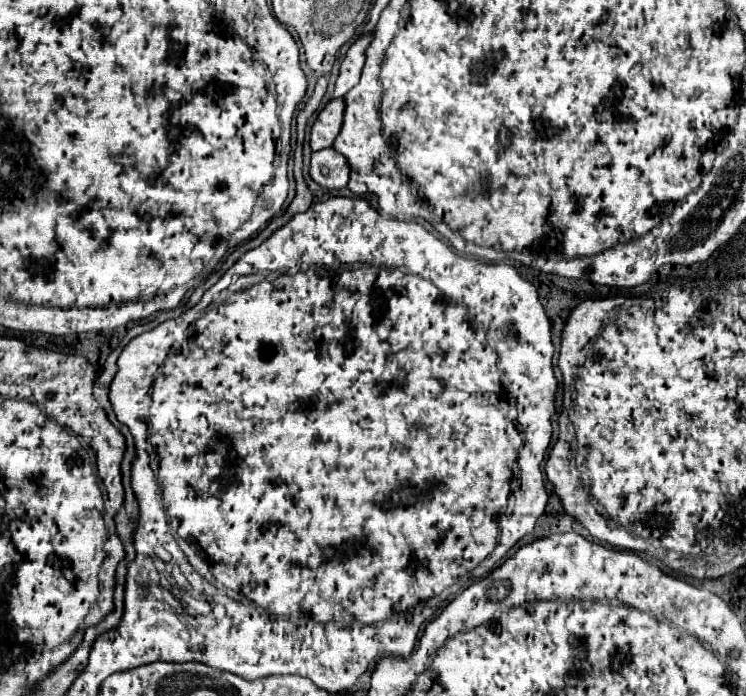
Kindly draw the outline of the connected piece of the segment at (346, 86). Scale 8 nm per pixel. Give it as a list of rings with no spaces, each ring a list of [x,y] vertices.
[[[367,35],[367,37],[363,37],[363,39],[357,39],[357,41],[349,47],[349,51],[347,51],[343,63],[341,63],[341,73],[339,73],[339,77],[337,77],[335,91],[333,91],[331,99],[343,97],[349,89],[353,89],[353,87],[357,85],[357,81],[359,81],[359,77],[361,77],[361,67],[363,67],[363,63],[365,63],[365,49],[367,49],[371,37],[373,37],[373,35]]]

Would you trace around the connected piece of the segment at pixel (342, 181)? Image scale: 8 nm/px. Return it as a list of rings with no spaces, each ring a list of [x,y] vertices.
[[[321,149],[311,155],[311,179],[323,189],[343,189],[349,183],[349,165],[335,149]]]

